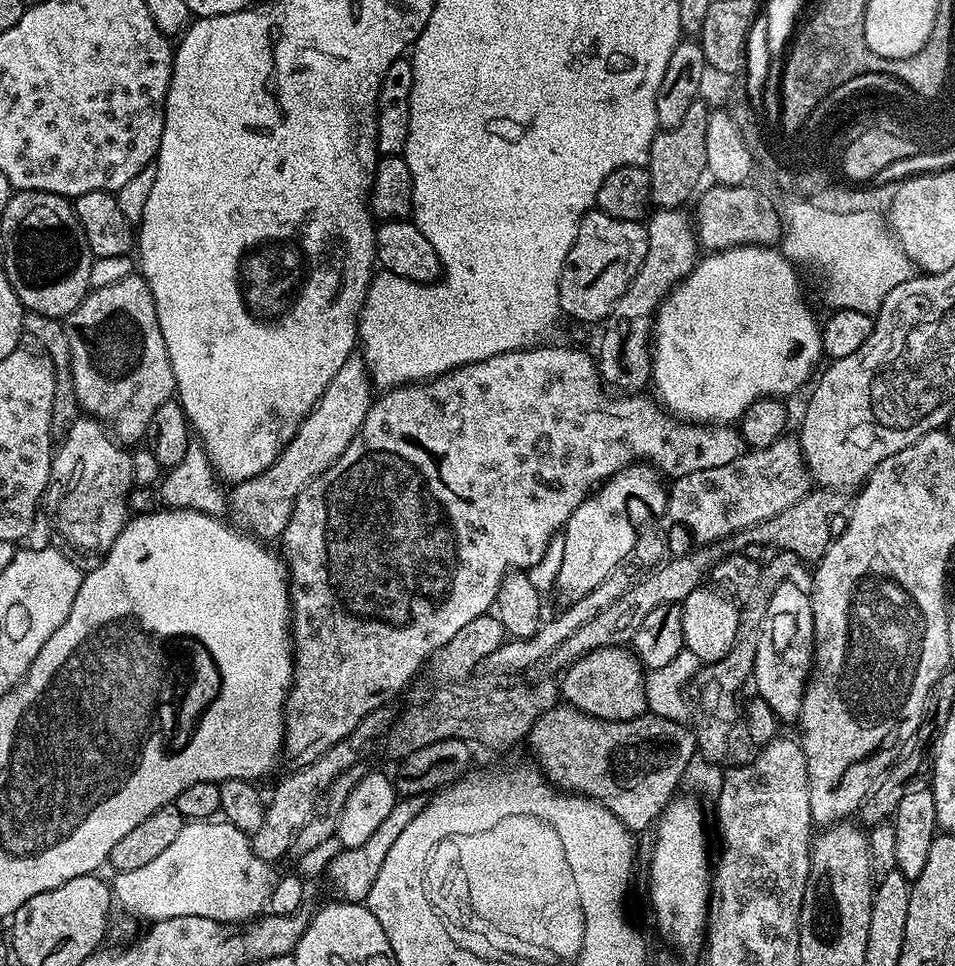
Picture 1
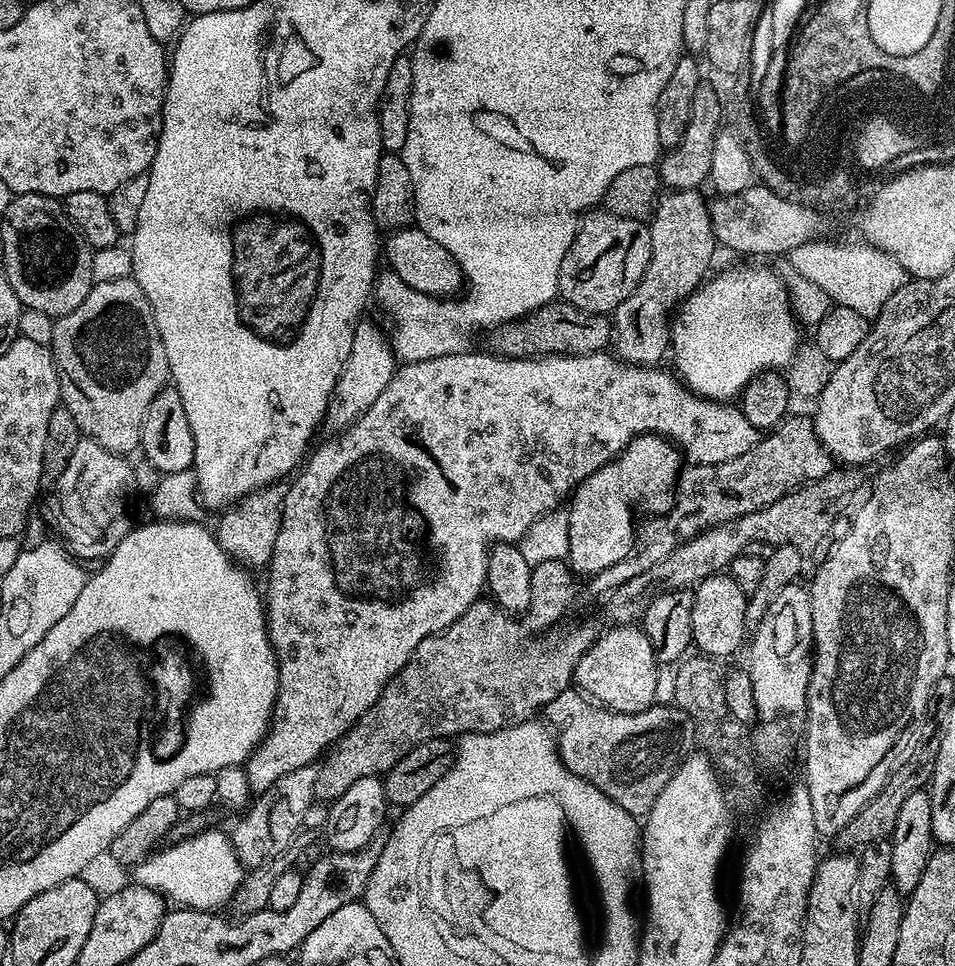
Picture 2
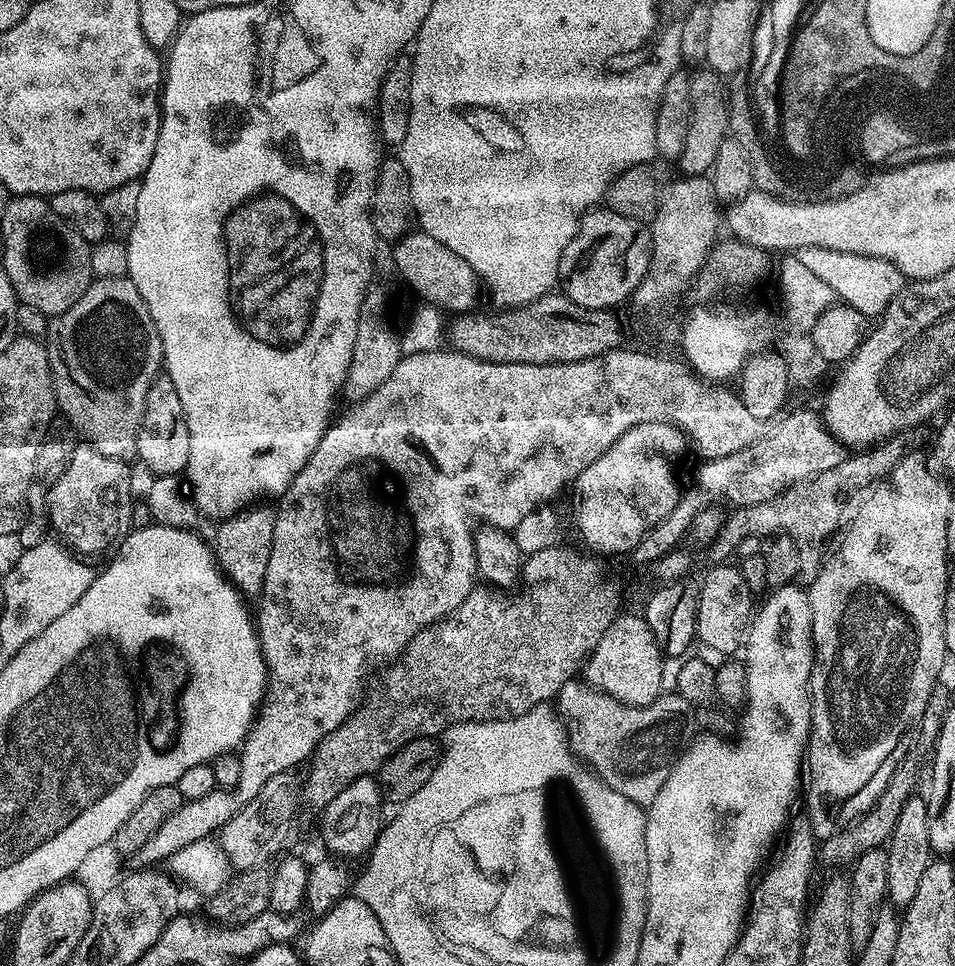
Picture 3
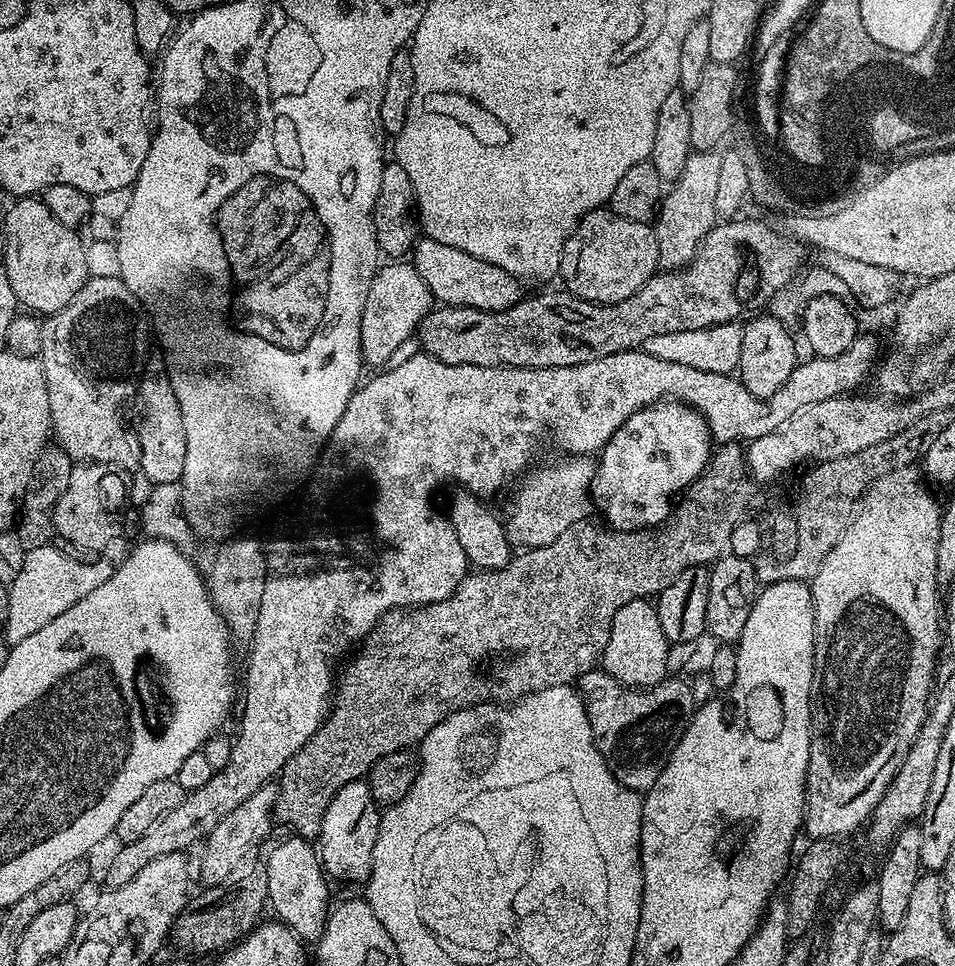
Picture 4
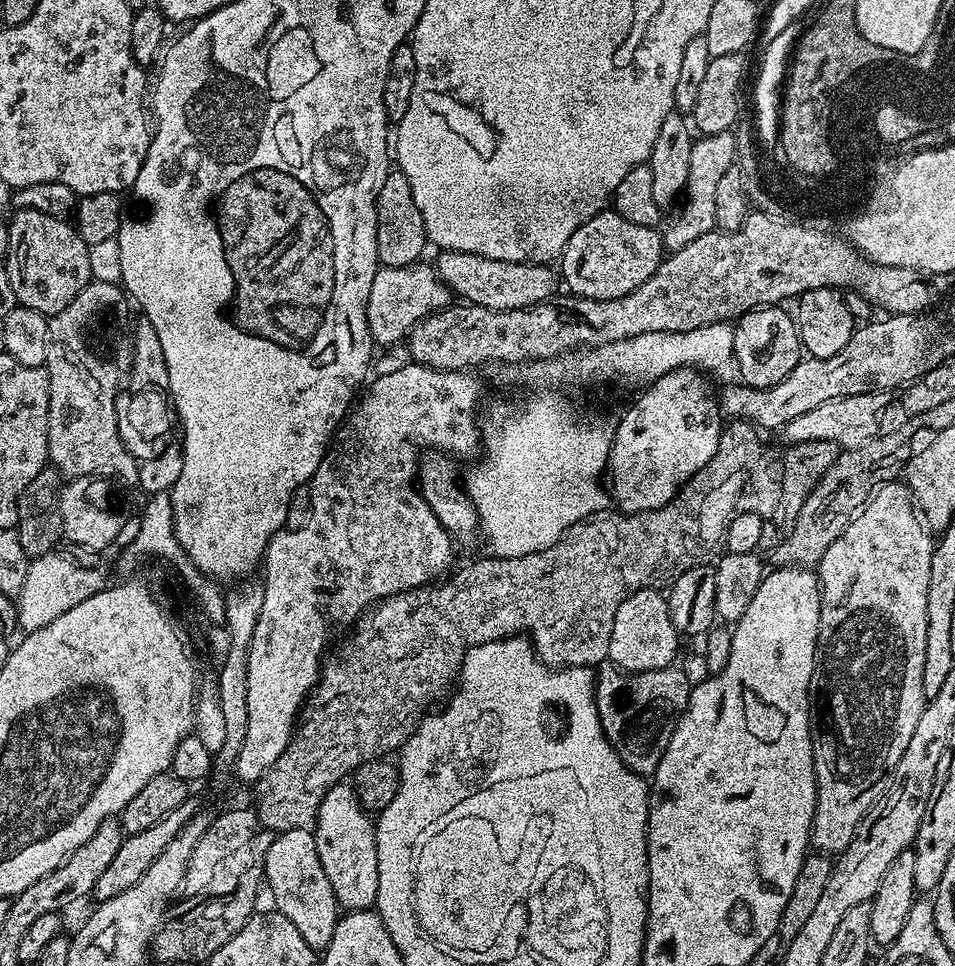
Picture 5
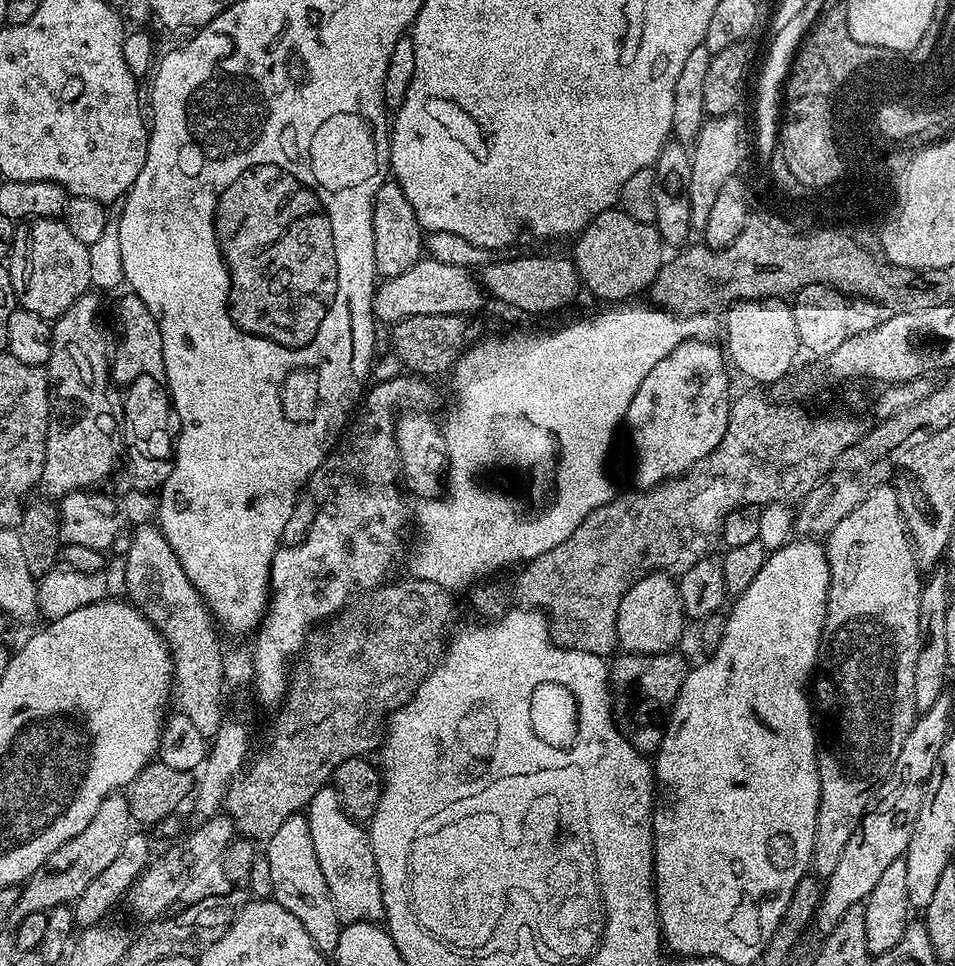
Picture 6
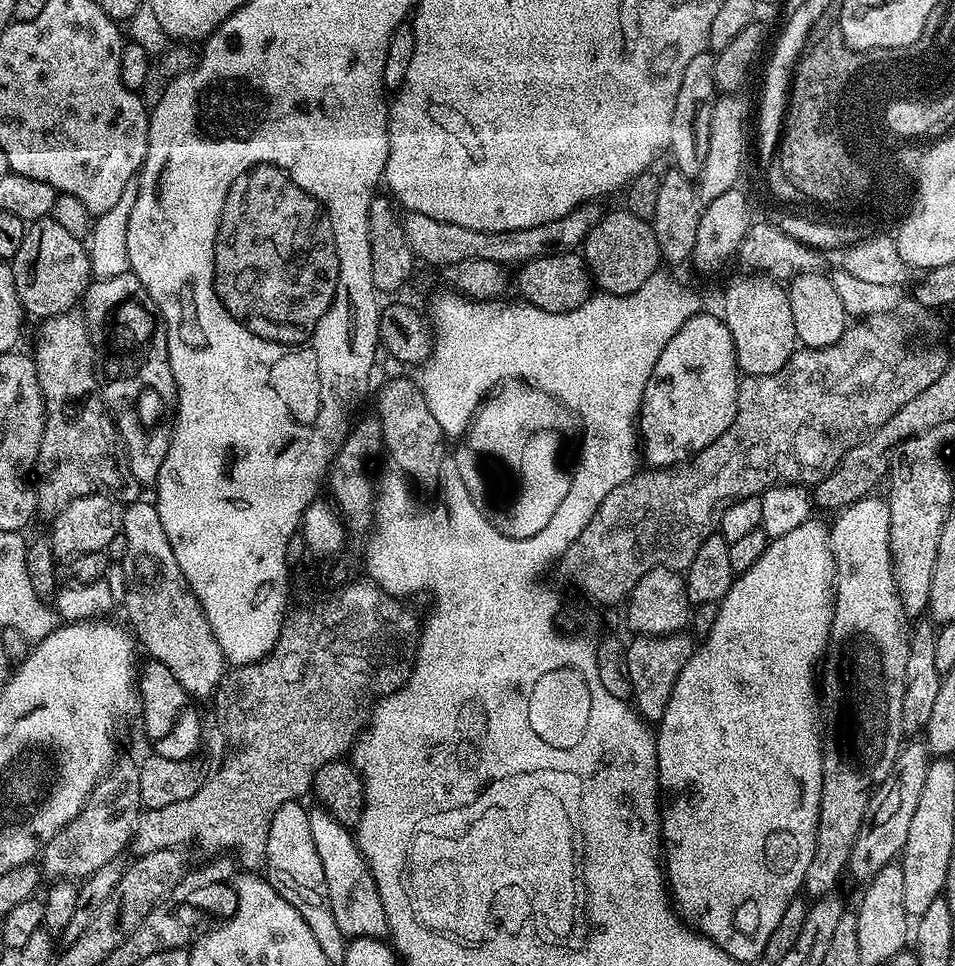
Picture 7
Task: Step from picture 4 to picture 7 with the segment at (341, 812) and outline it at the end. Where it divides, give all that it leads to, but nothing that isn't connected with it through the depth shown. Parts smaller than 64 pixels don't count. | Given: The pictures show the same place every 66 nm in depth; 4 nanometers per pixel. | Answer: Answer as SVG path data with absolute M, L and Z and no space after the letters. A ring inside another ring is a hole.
M323 806L313 807L309 811L310 834L314 837L314 846L318 850L318 858L322 858L322 871L326 874L326 890L330 894L330 910L334 910L334 919L338 921L338 930L342 930L345 938L369 936L375 940L389 935L386 922L386 910L382 910L382 898L378 898L378 886L374 882L374 874L368 865L368 859L356 845L355 835L338 818L334 818Z

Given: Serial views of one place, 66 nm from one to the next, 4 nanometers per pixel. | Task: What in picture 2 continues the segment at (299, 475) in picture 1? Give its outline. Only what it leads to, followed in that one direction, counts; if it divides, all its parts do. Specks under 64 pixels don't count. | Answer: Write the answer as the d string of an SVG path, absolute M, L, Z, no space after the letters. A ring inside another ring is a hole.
M362 318L356 324L354 342L350 346L350 354L344 364L344 372L336 383L334 402L329 403L328 412L324 415L323 427L329 428L332 434L339 434L345 428L349 428L363 412L374 404L378 394L382 394L382 390L386 390L390 378L396 373L398 367L397 357L386 339L385 333L383 336L379 326L368 319ZM280 486L259 488L219 513L220 521L214 527L214 535L228 558L236 561L241 568L264 570L272 561L274 541L278 538L280 529L280 510L284 503L284 494L285 489Z

